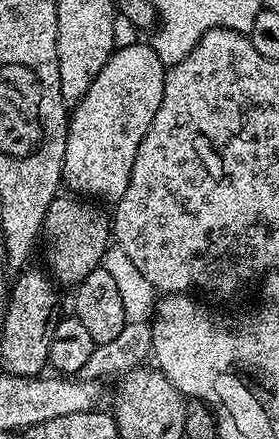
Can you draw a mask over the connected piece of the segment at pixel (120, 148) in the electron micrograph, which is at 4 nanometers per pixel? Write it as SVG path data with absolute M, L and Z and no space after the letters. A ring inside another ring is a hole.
M134 42L131 46L119 45L111 54L108 64L100 68L100 76L92 80L92 88L88 88L88 92L73 107L66 127L62 181L74 189L71 191L75 195L89 196L94 200L107 198L110 204L117 203L124 196L132 176L132 164L136 164L136 152L160 108L166 71L167 67L162 65L153 45L146 43L145 46L142 42Z

